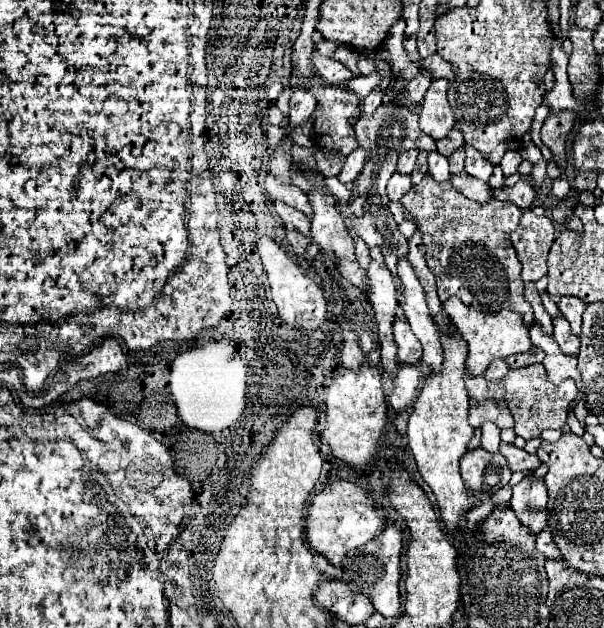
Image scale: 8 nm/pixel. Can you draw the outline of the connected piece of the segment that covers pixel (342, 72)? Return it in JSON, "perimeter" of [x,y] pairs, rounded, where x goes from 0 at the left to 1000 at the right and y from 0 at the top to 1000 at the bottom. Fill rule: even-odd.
{"perimeter":[[[523,80],[517,86],[517,102],[526,113],[526,119],[546,135],[563,135],[566,129],[583,126],[583,116],[566,100],[550,92],[535,91]]]}

